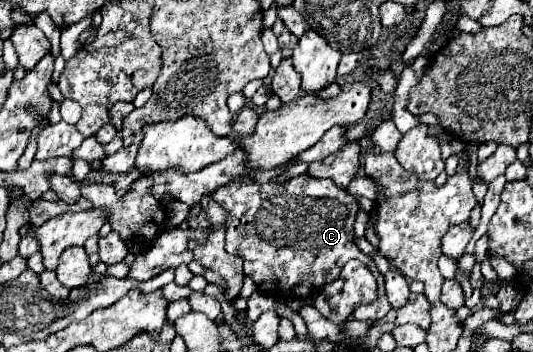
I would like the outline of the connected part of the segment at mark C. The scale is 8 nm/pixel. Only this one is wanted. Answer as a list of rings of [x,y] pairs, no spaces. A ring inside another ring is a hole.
[[[294,176],[286,182],[268,182],[268,184],[240,184],[240,182],[230,182],[226,186],[216,188],[212,194],[214,200],[226,210],[226,250],[234,256],[244,258],[244,276],[250,276],[256,286],[274,296],[274,298],[298,298],[298,300],[308,300],[312,298],[322,286],[330,284],[336,280],[340,274],[340,268],[356,258],[368,270],[376,276],[378,282],[378,300],[372,304],[362,304],[354,310],[356,320],[380,320],[384,318],[392,306],[386,298],[384,292],[384,276],[378,272],[370,256],[366,256],[356,244],[354,244],[354,218],[358,212],[358,200],[348,194],[346,190],[338,188],[332,180],[328,178],[312,178],[312,176]]]

